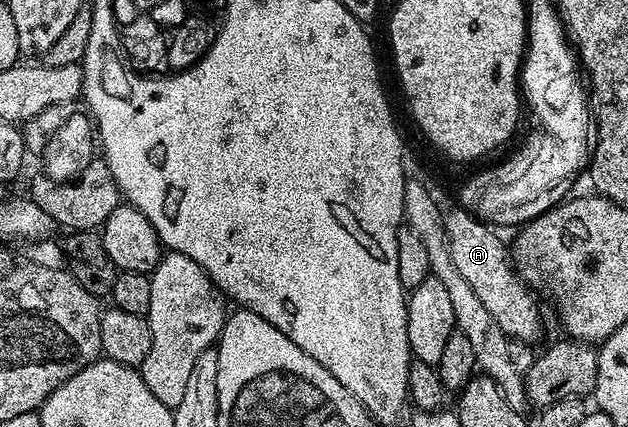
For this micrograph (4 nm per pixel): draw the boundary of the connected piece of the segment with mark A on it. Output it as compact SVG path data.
M454 207L454 212L446 211L445 241L449 243L451 262L455 262L455 270L463 274L467 286L475 290L479 302L491 313L491 318L499 322L499 330L509 337L510 341L536 345L541 336L541 312L533 301L534 293L521 279L512 259L510 249L496 236L489 224L464 210Z

